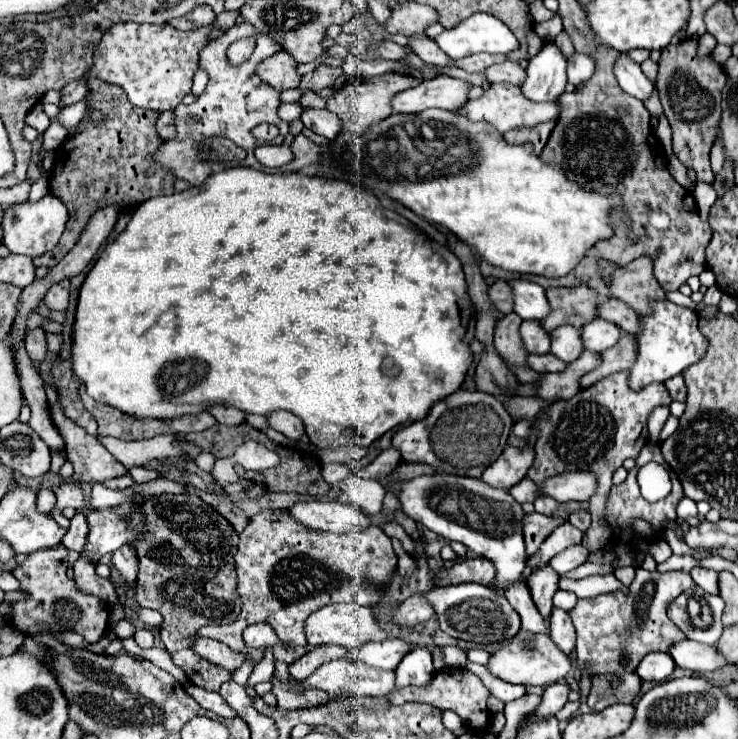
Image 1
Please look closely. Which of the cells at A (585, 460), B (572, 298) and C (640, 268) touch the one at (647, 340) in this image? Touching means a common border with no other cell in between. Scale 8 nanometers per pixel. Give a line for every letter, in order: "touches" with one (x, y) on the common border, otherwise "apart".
A: touches (644, 386)
B: apart
C: touches (652, 306)

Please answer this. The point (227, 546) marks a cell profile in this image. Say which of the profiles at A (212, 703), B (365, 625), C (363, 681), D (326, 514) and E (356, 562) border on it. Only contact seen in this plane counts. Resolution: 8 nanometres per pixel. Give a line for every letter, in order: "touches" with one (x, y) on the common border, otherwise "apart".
A: touches (203, 688)
B: apart
C: apart
D: apart
E: touches (236, 593)

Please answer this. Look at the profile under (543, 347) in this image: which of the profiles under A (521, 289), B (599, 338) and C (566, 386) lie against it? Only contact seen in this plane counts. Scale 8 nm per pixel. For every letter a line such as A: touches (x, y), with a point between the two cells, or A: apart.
A: touches (532, 319)
B: apart
C: apart

